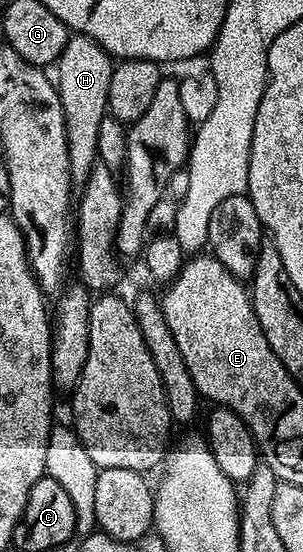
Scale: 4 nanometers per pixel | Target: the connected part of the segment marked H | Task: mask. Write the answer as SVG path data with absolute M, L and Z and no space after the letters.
M69 34L66 45L54 67L56 92L62 101L62 113L66 117L66 141L70 153L70 173L73 184L83 185L90 177L91 167L98 162L98 129L108 115L110 97L110 77L114 66L113 56L109 55L98 41L85 35Z

